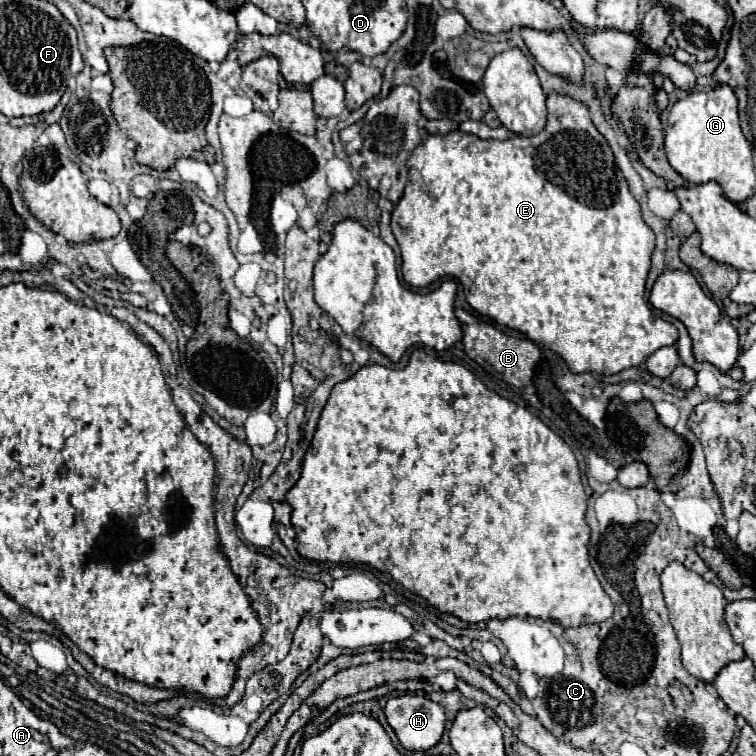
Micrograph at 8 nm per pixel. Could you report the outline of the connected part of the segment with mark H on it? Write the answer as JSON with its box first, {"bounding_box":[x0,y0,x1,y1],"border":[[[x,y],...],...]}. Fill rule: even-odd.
{"bounding_box":[385,695,445,751],"border":[[[421,695],[391,697],[385,705],[387,723],[409,751],[425,751],[439,743],[445,731],[445,711]]]}

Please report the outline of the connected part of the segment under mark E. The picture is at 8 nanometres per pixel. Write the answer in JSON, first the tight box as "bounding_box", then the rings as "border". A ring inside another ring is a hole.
{"bounding_box":[391,91,679,375],"border":[[[551,91],[547,95],[547,125],[541,133],[533,137],[515,137],[499,141],[499,139],[479,139],[477,135],[463,131],[453,131],[449,135],[429,135],[429,139],[423,141],[409,155],[407,167],[409,167],[409,183],[391,215],[391,229],[401,249],[401,259],[403,259],[401,275],[405,283],[413,287],[427,287],[441,277],[455,277],[465,287],[469,305],[477,313],[491,317],[499,325],[505,325],[509,329],[527,335],[533,343],[549,347],[551,351],[563,357],[563,361],[569,365],[573,373],[591,371],[599,375],[615,375],[627,367],[641,365],[641,361],[647,359],[657,349],[677,343],[679,339],[677,327],[673,327],[663,319],[655,319],[653,311],[649,309],[643,297],[645,279],[651,265],[649,259],[653,253],[653,231],[645,225],[641,217],[641,207],[635,201],[635,197],[629,193],[627,181],[615,165],[613,151],[609,149],[605,137],[595,129],[589,115],[589,107],[583,105],[581,101]]]}

